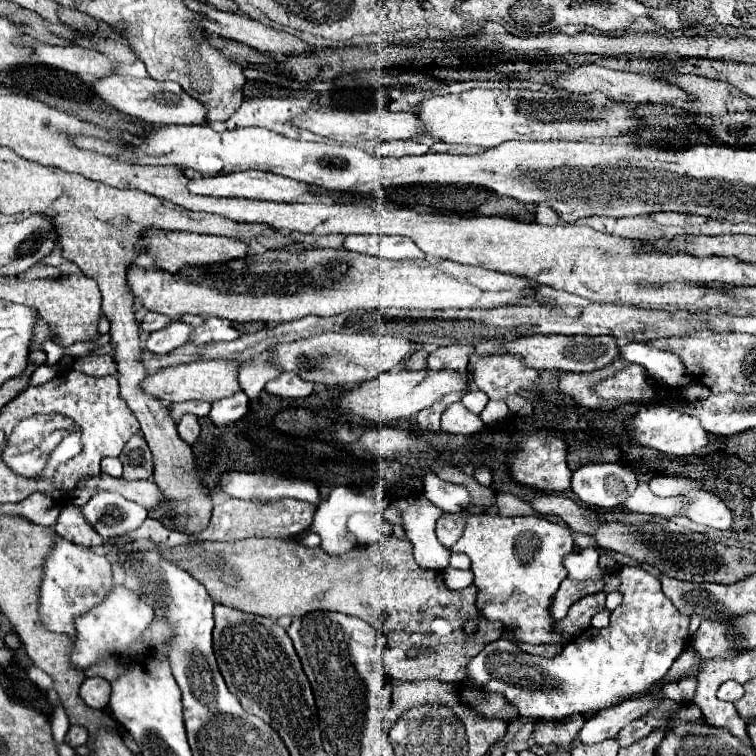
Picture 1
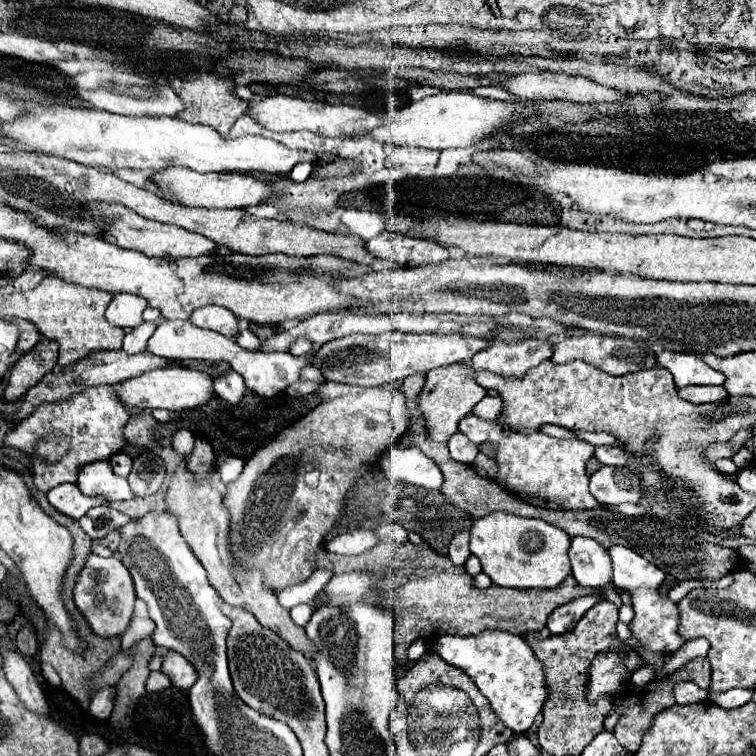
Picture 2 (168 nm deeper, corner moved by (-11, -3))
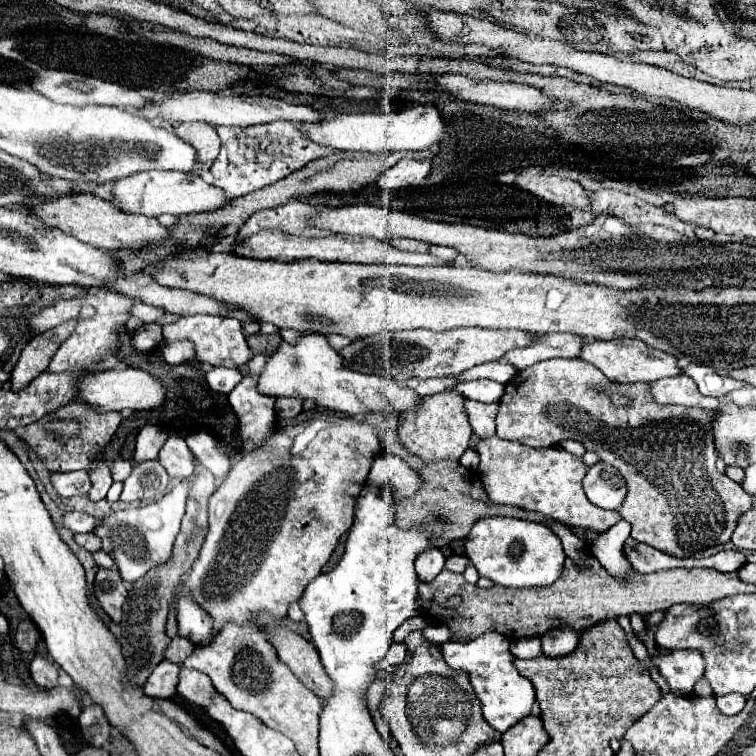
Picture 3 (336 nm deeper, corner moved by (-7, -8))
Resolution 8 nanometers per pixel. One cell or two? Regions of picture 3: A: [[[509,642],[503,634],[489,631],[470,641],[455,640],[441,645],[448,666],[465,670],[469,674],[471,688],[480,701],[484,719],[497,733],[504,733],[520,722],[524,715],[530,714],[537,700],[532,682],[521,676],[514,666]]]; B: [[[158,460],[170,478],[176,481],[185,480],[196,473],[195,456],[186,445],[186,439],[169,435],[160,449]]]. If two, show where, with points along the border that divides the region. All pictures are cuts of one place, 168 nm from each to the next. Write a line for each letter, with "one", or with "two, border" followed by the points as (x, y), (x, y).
A: one
B: one

